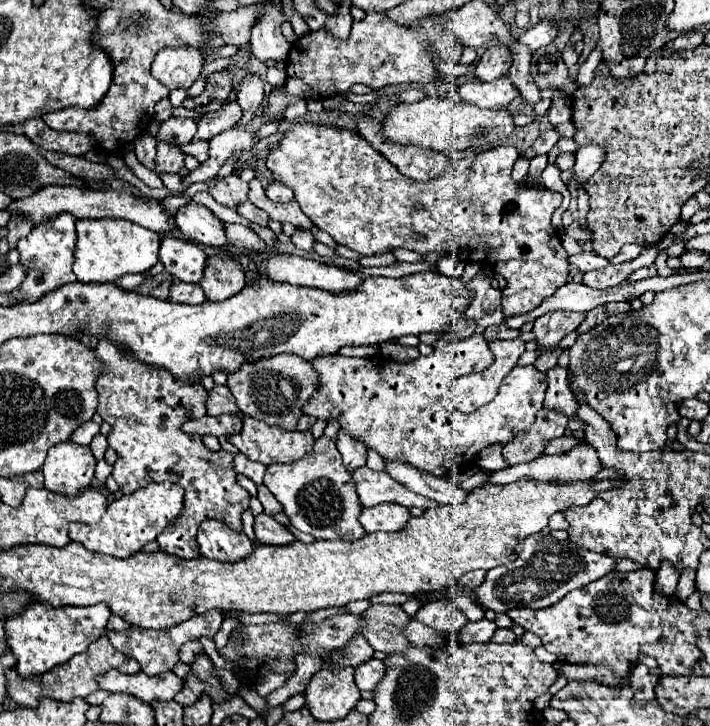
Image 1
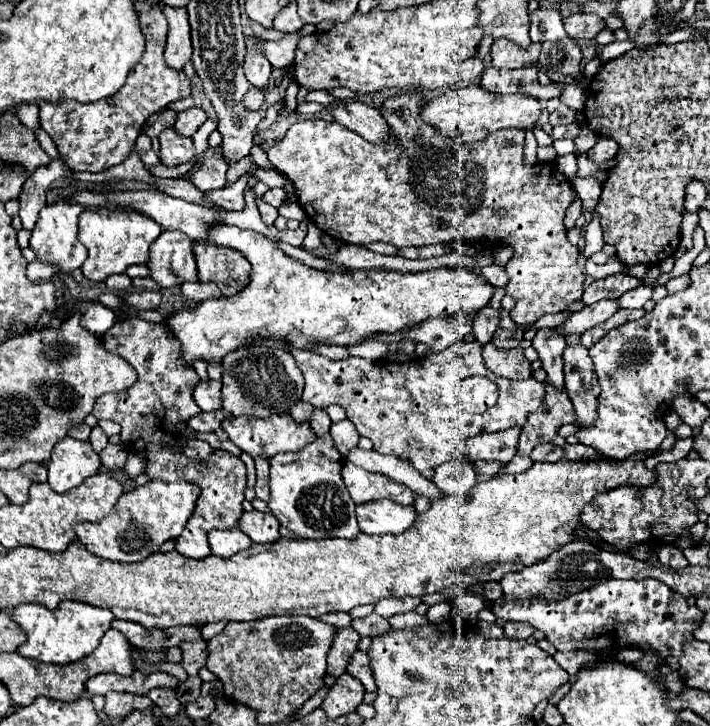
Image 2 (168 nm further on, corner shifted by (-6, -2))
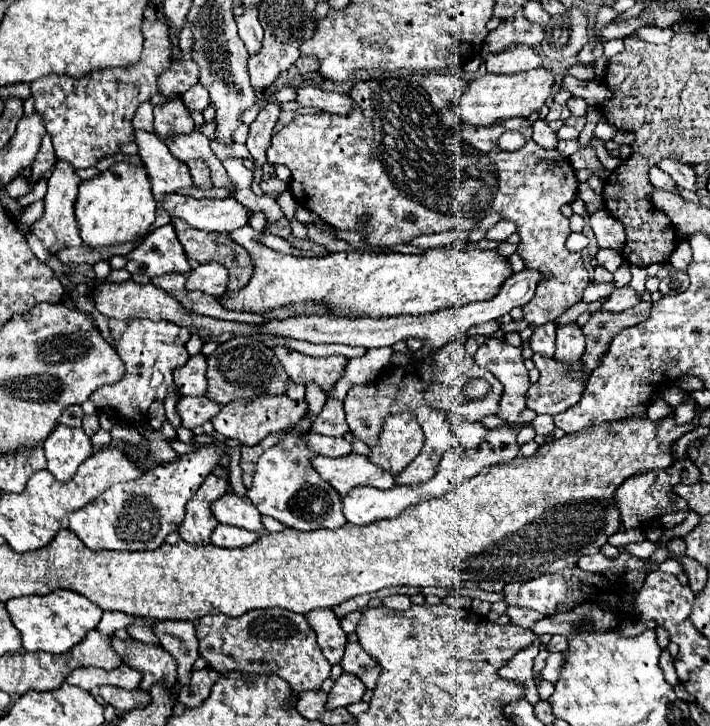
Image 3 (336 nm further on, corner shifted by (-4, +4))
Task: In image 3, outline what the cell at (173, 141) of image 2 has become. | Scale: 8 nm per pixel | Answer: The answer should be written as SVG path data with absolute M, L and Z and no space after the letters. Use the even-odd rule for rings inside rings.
M174 98L170 102L154 106L154 130L160 136L190 134L194 130L194 122L182 98Z

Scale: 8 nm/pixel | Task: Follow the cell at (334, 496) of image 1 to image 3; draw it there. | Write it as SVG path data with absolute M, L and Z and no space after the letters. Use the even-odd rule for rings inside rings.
M288 434L280 444L268 448L258 458L254 480L246 496L260 510L260 514L268 514L284 526L308 532L320 528L340 528L346 524L342 514L342 498L314 472L310 464L312 456L314 452L310 452L302 442L302 434Z

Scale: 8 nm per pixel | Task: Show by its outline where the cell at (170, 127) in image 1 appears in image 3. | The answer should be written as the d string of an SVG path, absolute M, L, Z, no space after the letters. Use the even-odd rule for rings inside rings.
M200 82L196 86L192 86L192 90L188 90L182 96L182 100L184 100L184 104L186 104L186 108L190 112L194 112L194 110L200 110L202 112L210 104L208 102L208 90L204 90L204 86L200 86Z

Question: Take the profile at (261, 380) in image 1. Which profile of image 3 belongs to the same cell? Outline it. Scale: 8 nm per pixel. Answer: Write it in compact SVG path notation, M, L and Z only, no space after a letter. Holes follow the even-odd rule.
M234 336L222 344L206 358L208 368L206 368L206 380L208 380L208 390L206 396L220 406L232 402L232 400L250 400L260 394L284 394L286 392L286 382L290 376L284 372L280 362L276 360L274 352L262 344L262 340L256 340L252 336Z

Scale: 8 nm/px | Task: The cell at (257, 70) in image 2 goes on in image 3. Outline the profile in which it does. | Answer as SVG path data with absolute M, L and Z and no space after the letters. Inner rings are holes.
M244 6L244 14L236 18L238 24L238 34L242 38L242 42L246 44L250 56L256 54L262 48L262 26L258 22L258 10L256 6Z

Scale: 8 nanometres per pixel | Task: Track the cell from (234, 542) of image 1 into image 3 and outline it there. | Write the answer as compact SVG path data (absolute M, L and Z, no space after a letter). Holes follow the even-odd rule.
M218 524L212 532L212 544L220 546L220 548L242 548L242 546L248 546L248 544L256 542L258 538L262 538L264 532L266 530L250 532L244 528L232 528L226 524Z

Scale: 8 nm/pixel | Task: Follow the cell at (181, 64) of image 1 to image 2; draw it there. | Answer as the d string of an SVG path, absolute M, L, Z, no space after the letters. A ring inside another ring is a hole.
M164 6L164 16L170 24L164 60L170 68L182 70L192 60L192 40L190 40L190 26L188 26L186 8Z

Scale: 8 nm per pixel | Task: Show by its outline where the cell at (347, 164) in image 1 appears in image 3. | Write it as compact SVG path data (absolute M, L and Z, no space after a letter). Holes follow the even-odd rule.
M414 74L414 76L404 76L404 78L384 78L384 80L360 80L352 86L352 90L348 92L350 98L354 98L356 106L352 108L352 114L346 114L346 116L338 116L338 114L328 114L328 112L316 112L316 114L302 114L302 116L296 116L288 126L280 128L274 136L272 136L272 146L266 150L266 156L268 156L268 162L270 164L284 164L290 168L292 172L292 182L290 182L290 190L296 198L296 202L312 212L316 212L326 224L338 228L338 230L354 230L358 226L358 218L360 216L368 216L370 222L364 230L364 240L374 244L374 246L396 246L396 244L406 244L410 242L412 238L416 236L422 236L422 234L436 234L436 232L448 232L448 230L458 230L458 232L470 232L486 214L490 212L498 212L502 214L504 220L512 220L516 226L518 226L518 234L520 234L520 248L518 248L518 254L524 258L526 262L526 268L534 268L538 272L544 274L544 280L540 282L538 290L536 290L536 296L532 302L528 302L522 310L524 310L524 318L532 324L532 326L540 326L540 324L546 324L546 322L554 322L560 314L564 314L572 304L580 302L582 300L582 292L584 288L590 284L590 278L588 278L588 272L584 268L584 262L582 262L582 256L580 254L574 254L566 248L566 238L570 236L570 226L568 226L568 218L562 216L560 212L560 206L564 204L570 204L574 198L576 198L576 192L578 192L578 180L574 178L574 168L570 166L568 158L558 152L558 150L546 150L546 148L540 148L530 136L532 136L532 124L528 121L528 118L516 117L514 119L507 120L501 124L493 126L473 126L460 122L460 118L456 118L456 112L452 110L452 106L456 106L456 102L460 102L460 94L468 90L466 82L460 80L458 76L454 74ZM506 130L516 130L520 134L524 134L528 140L526 140L526 148L520 148L516 152L506 152L498 146L498 136Z

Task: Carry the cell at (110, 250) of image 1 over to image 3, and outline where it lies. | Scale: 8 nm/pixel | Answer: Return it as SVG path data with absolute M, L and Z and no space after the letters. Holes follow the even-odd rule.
M116 162L110 166L110 170L100 172L90 180L82 180L74 210L80 226L80 236L90 248L104 248L130 240L134 242L146 236L154 222L156 210L152 184L146 168L134 166L130 162Z

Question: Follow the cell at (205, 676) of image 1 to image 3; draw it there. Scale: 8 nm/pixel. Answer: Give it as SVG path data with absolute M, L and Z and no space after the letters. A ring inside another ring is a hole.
M160 620L152 626L164 650L168 650L178 664L178 684L186 686L190 682L192 666L198 658L198 640L194 634L192 622L176 622L176 620Z

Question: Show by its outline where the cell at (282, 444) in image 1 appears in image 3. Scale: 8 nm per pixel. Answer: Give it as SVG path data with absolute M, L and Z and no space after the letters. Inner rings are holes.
M260 394L260 398L252 398L252 402L228 402L226 406L222 406L220 414L212 418L212 424L214 430L224 438L238 440L246 446L254 446L268 434L290 430L306 412L308 404L304 400L290 400L286 394Z

